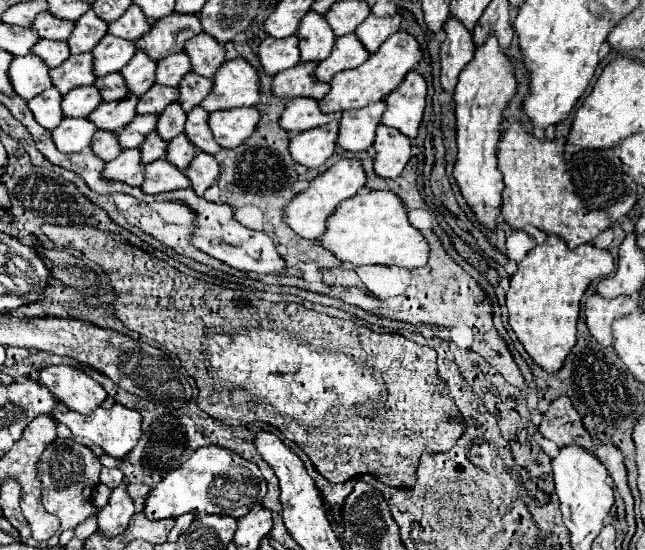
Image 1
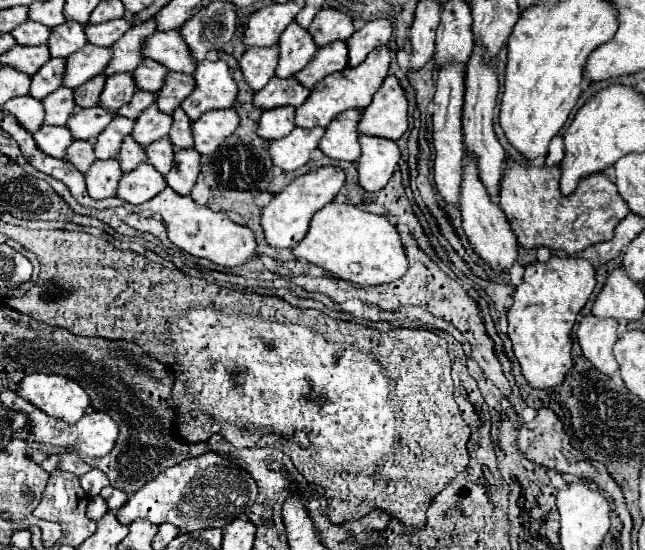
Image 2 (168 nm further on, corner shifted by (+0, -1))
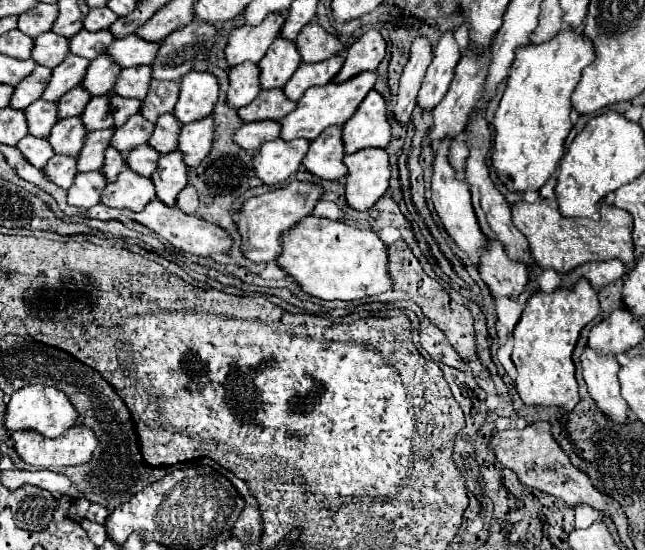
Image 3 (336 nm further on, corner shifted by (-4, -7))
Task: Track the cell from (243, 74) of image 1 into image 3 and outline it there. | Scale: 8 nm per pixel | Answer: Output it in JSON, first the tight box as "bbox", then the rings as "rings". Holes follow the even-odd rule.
{"bbox":[173,71,219,123],"rings":[[[191,71],[179,83],[179,99],[173,115],[179,123],[191,123],[211,115],[219,95],[219,83],[209,71]]]}

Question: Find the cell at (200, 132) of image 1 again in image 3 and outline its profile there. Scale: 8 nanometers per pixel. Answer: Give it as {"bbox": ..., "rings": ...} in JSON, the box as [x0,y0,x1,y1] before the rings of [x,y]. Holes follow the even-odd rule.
{"bbox":[147,115,181,153],"rings":[[[159,115],[159,119],[155,121],[155,129],[153,135],[149,137],[147,145],[151,145],[157,153],[169,153],[175,149],[175,139],[179,137],[179,127],[181,123],[171,115]]]}

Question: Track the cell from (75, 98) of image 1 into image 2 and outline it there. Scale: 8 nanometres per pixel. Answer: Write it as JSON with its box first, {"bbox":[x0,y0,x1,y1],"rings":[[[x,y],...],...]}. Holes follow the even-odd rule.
{"bbox":[43,87,77,125],"rings":[[[61,87],[55,93],[47,95],[43,99],[43,105],[47,109],[47,117],[45,117],[47,125],[65,125],[67,119],[77,111],[73,89],[69,87]]]}

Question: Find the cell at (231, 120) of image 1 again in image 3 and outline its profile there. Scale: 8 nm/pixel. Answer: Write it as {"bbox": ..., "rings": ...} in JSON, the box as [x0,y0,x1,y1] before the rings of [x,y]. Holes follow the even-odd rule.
{"bbox":[177,117,215,169],"rings":[[[211,117],[181,125],[177,151],[181,151],[181,155],[185,155],[183,163],[189,169],[197,167],[203,161],[203,157],[207,155],[207,151],[211,151],[211,127],[215,127]]]}

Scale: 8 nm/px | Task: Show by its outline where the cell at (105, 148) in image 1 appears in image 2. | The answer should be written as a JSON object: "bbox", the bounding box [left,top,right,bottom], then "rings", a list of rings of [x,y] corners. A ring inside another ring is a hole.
{"bbox":[67,141,95,171],"rings":[[[75,141],[75,145],[71,145],[71,149],[67,149],[67,161],[75,163],[75,167],[79,171],[87,171],[93,163],[95,163],[95,147],[91,141]]]}

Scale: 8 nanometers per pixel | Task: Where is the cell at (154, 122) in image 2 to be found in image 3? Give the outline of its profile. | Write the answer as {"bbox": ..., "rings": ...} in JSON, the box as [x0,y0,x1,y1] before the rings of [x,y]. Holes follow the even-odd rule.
{"bbox":[109,113,153,153],"rings":[[[135,113],[135,115],[131,115],[131,119],[127,119],[125,125],[115,127],[109,145],[121,153],[131,151],[131,147],[147,143],[147,135],[151,135],[151,127],[153,127],[153,123],[149,123],[139,113]]]}

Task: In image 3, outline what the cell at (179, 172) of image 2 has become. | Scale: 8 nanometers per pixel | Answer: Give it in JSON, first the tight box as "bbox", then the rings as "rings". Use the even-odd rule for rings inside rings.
{"bbox":[151,151,187,207],"rings":[[[171,151],[159,157],[157,171],[151,175],[157,199],[173,207],[177,193],[187,185],[187,167],[183,167],[183,157],[179,151]]]}

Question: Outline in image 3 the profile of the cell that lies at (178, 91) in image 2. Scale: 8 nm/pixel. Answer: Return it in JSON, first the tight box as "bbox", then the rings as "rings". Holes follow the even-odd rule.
{"bbox":[139,81,179,123],"rings":[[[151,81],[147,97],[141,103],[139,113],[149,119],[151,123],[163,115],[171,113],[175,107],[175,99],[179,97],[179,85],[175,81]]]}

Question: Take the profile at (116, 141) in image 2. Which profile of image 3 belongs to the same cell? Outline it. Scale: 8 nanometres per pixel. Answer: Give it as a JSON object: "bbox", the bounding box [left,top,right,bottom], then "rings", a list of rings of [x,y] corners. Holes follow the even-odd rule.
{"bbox":[77,129,113,171],"rings":[[[113,129],[103,131],[91,131],[85,137],[85,143],[77,155],[77,171],[95,171],[103,167],[103,151],[109,147],[107,139],[111,139]]]}

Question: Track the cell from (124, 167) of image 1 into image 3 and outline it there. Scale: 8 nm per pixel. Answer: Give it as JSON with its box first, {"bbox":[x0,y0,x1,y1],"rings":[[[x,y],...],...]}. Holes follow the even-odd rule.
{"bbox":[67,171,107,207],"rings":[[[89,171],[89,173],[77,173],[73,185],[67,189],[67,203],[75,207],[93,207],[99,203],[99,191],[107,181],[103,179],[101,171]]]}

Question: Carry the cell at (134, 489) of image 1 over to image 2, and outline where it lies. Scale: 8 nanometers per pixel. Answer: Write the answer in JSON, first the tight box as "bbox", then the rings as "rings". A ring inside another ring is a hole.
{"bbox":[101,487,129,511],"rings":[[[105,487],[105,489],[101,491],[101,497],[107,501],[107,505],[109,505],[111,511],[121,509],[121,507],[127,503],[127,499],[129,499],[129,495],[127,495],[125,491],[119,491],[119,489],[115,489],[115,487]]]}

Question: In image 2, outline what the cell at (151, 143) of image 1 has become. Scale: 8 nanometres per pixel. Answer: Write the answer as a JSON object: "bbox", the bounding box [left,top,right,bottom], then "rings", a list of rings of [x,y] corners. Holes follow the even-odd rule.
{"bbox":[119,135,147,173],"rings":[[[131,135],[125,137],[123,141],[123,149],[119,153],[119,163],[123,165],[123,173],[129,173],[133,171],[139,163],[143,163],[147,159],[145,155],[145,147],[139,145]]]}

